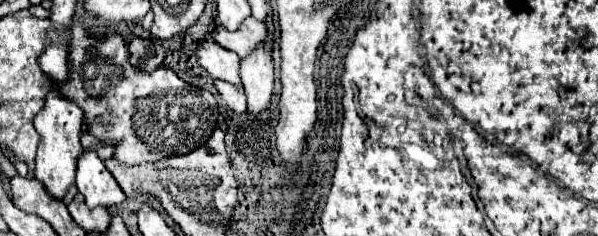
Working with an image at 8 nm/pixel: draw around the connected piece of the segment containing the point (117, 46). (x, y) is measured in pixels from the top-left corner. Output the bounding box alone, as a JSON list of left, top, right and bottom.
[57,17,219,163]

